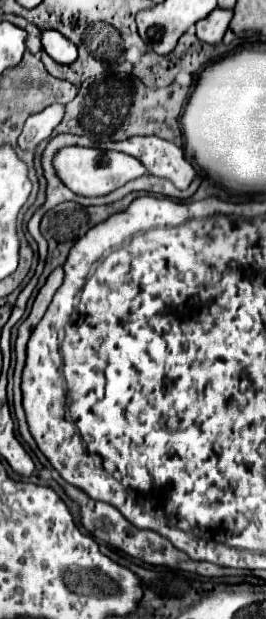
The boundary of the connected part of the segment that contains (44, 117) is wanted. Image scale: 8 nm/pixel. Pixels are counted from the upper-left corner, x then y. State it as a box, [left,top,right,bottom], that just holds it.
[17,102,65,150]

